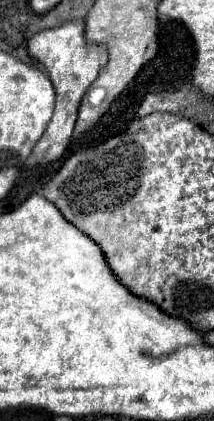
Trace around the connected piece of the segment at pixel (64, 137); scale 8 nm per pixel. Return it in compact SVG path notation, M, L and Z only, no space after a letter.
M70 21L70 23L64 23L62 27L36 33L28 41L28 55L46 67L46 73L48 73L50 81L54 83L54 89L56 89L56 109L54 109L52 121L50 121L46 133L36 143L32 155L28 157L28 161L24 165L26 169L36 167L36 165L44 167L44 165L62 157L62 153L66 151L66 147L70 143L72 131L74 131L80 101L82 101L86 89L96 81L100 69L106 63L108 53L104 51L104 47L88 45L84 41L84 23L82 21Z

